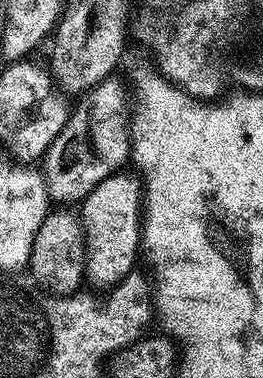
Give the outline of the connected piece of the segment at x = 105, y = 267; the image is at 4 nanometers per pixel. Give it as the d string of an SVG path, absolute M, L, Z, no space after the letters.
M121 171L113 176L102 179L102 183L98 183L98 187L94 187L94 191L90 191L90 195L86 195L83 199L82 204L78 209L78 216L80 218L80 224L84 227L84 272L86 274L87 284L97 285L98 288L104 289L103 291L111 291L128 276L129 273L133 272L137 268L136 257L138 261L138 254L142 249L142 189L138 184L135 176L127 177L127 172Z

